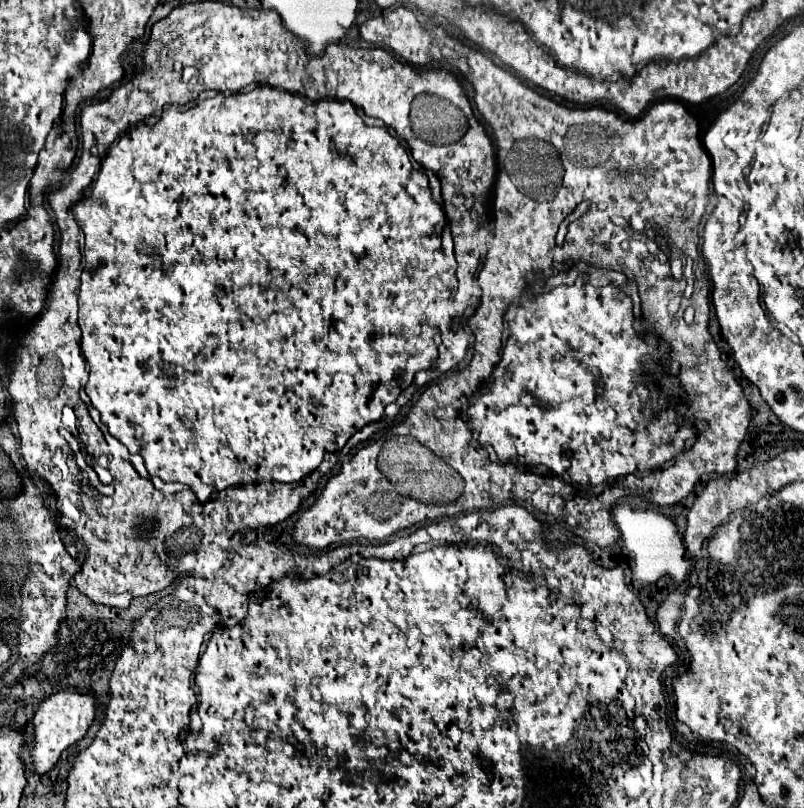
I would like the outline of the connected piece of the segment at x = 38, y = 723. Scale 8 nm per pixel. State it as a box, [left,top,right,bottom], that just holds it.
[32,686,96,774]

